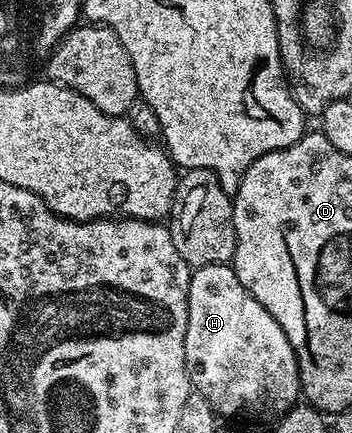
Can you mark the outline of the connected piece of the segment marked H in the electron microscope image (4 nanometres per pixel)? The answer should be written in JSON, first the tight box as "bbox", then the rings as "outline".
{"bbox":[185,264,302,417],"outline":[[[216,264],[196,269],[189,278],[189,313],[185,335],[185,369],[192,391],[203,394],[211,402],[218,417],[236,412],[254,412],[257,416],[285,414],[302,395],[301,375],[291,342],[283,334],[283,326],[247,294],[235,270],[229,264]]]}

